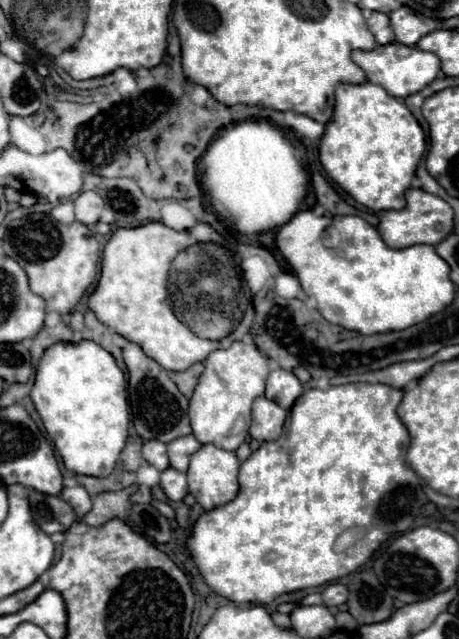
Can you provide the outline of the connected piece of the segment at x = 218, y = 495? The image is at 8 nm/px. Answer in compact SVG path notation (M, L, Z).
M202 445L196 455L192 455L190 469L188 469L188 487L190 493L196 497L196 501L206 509L212 511L216 507L226 505L238 495L238 467L240 461L236 459L236 453L218 449L216 445Z

